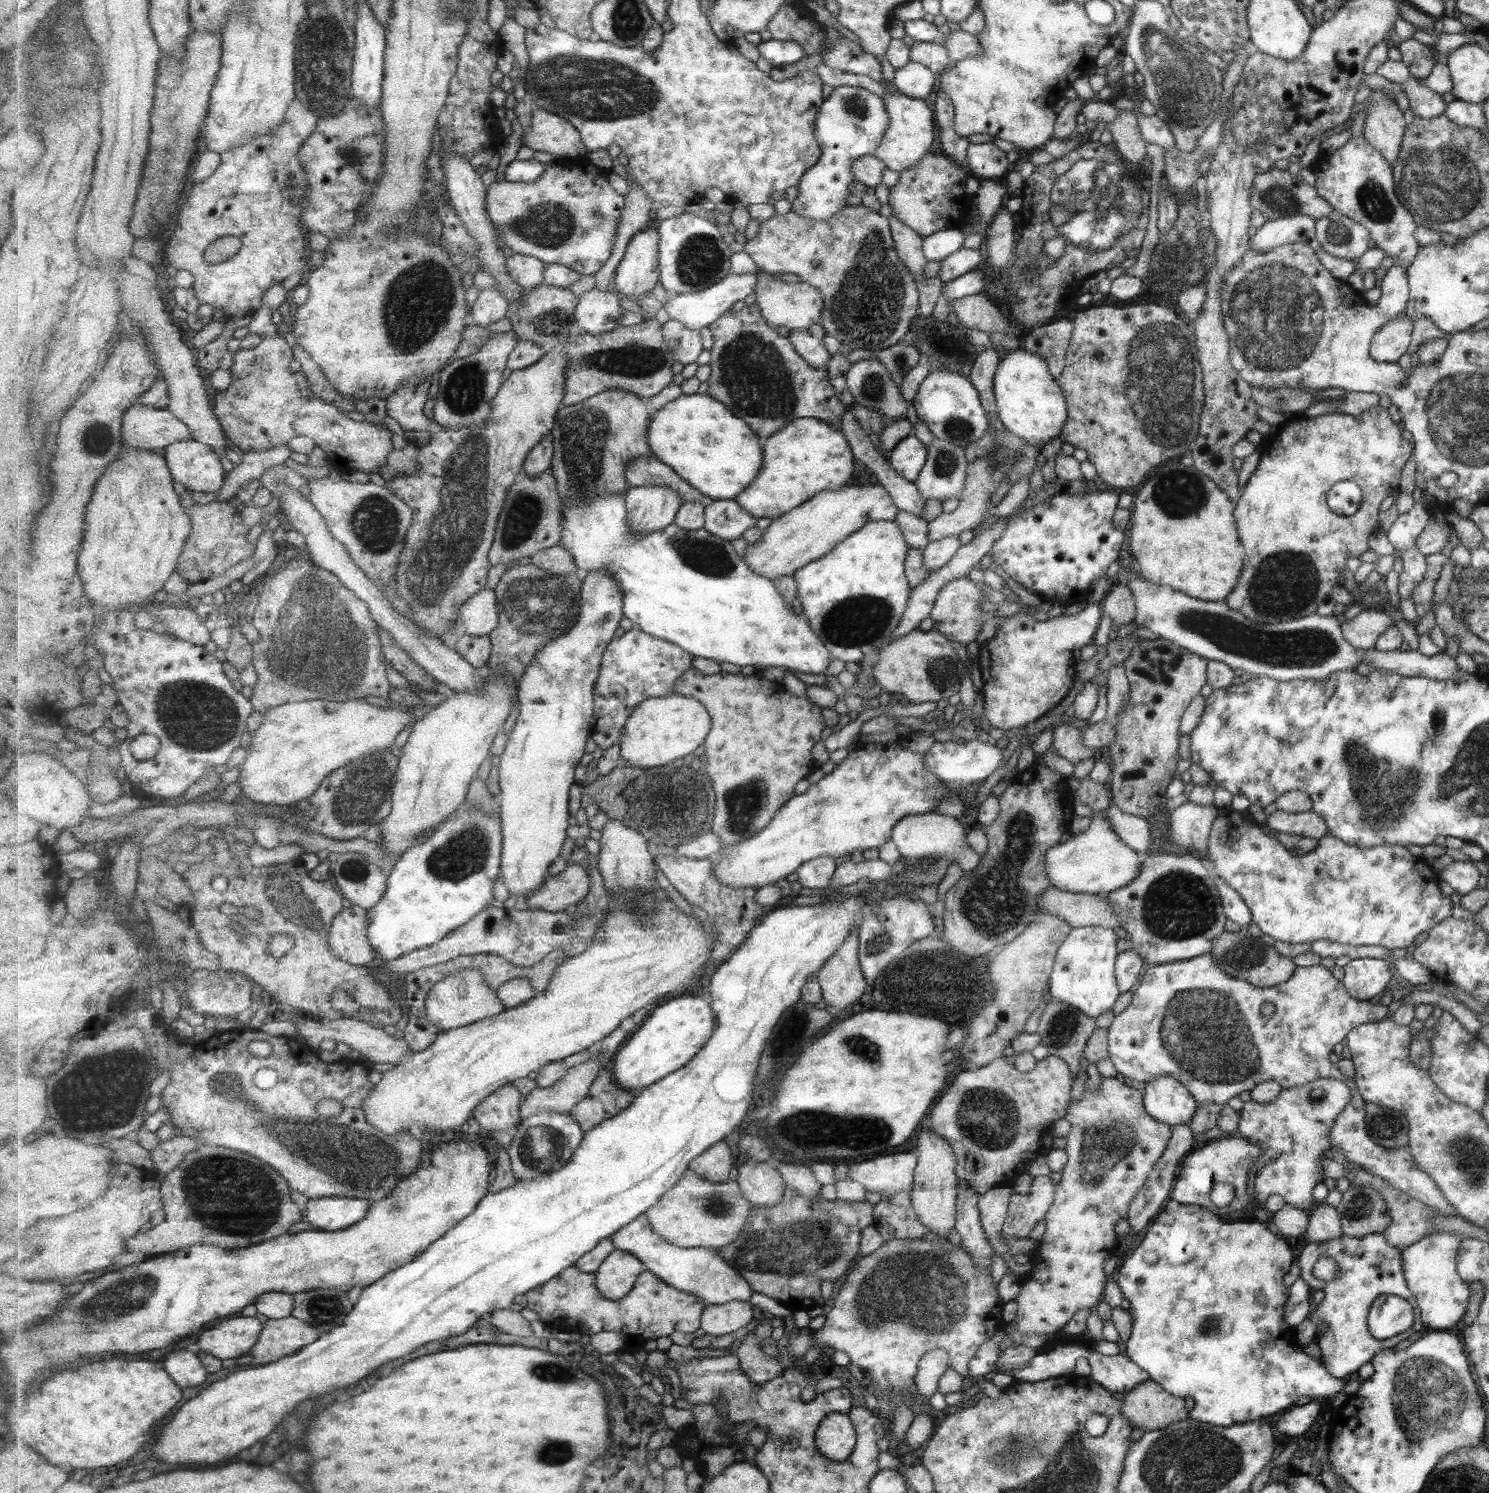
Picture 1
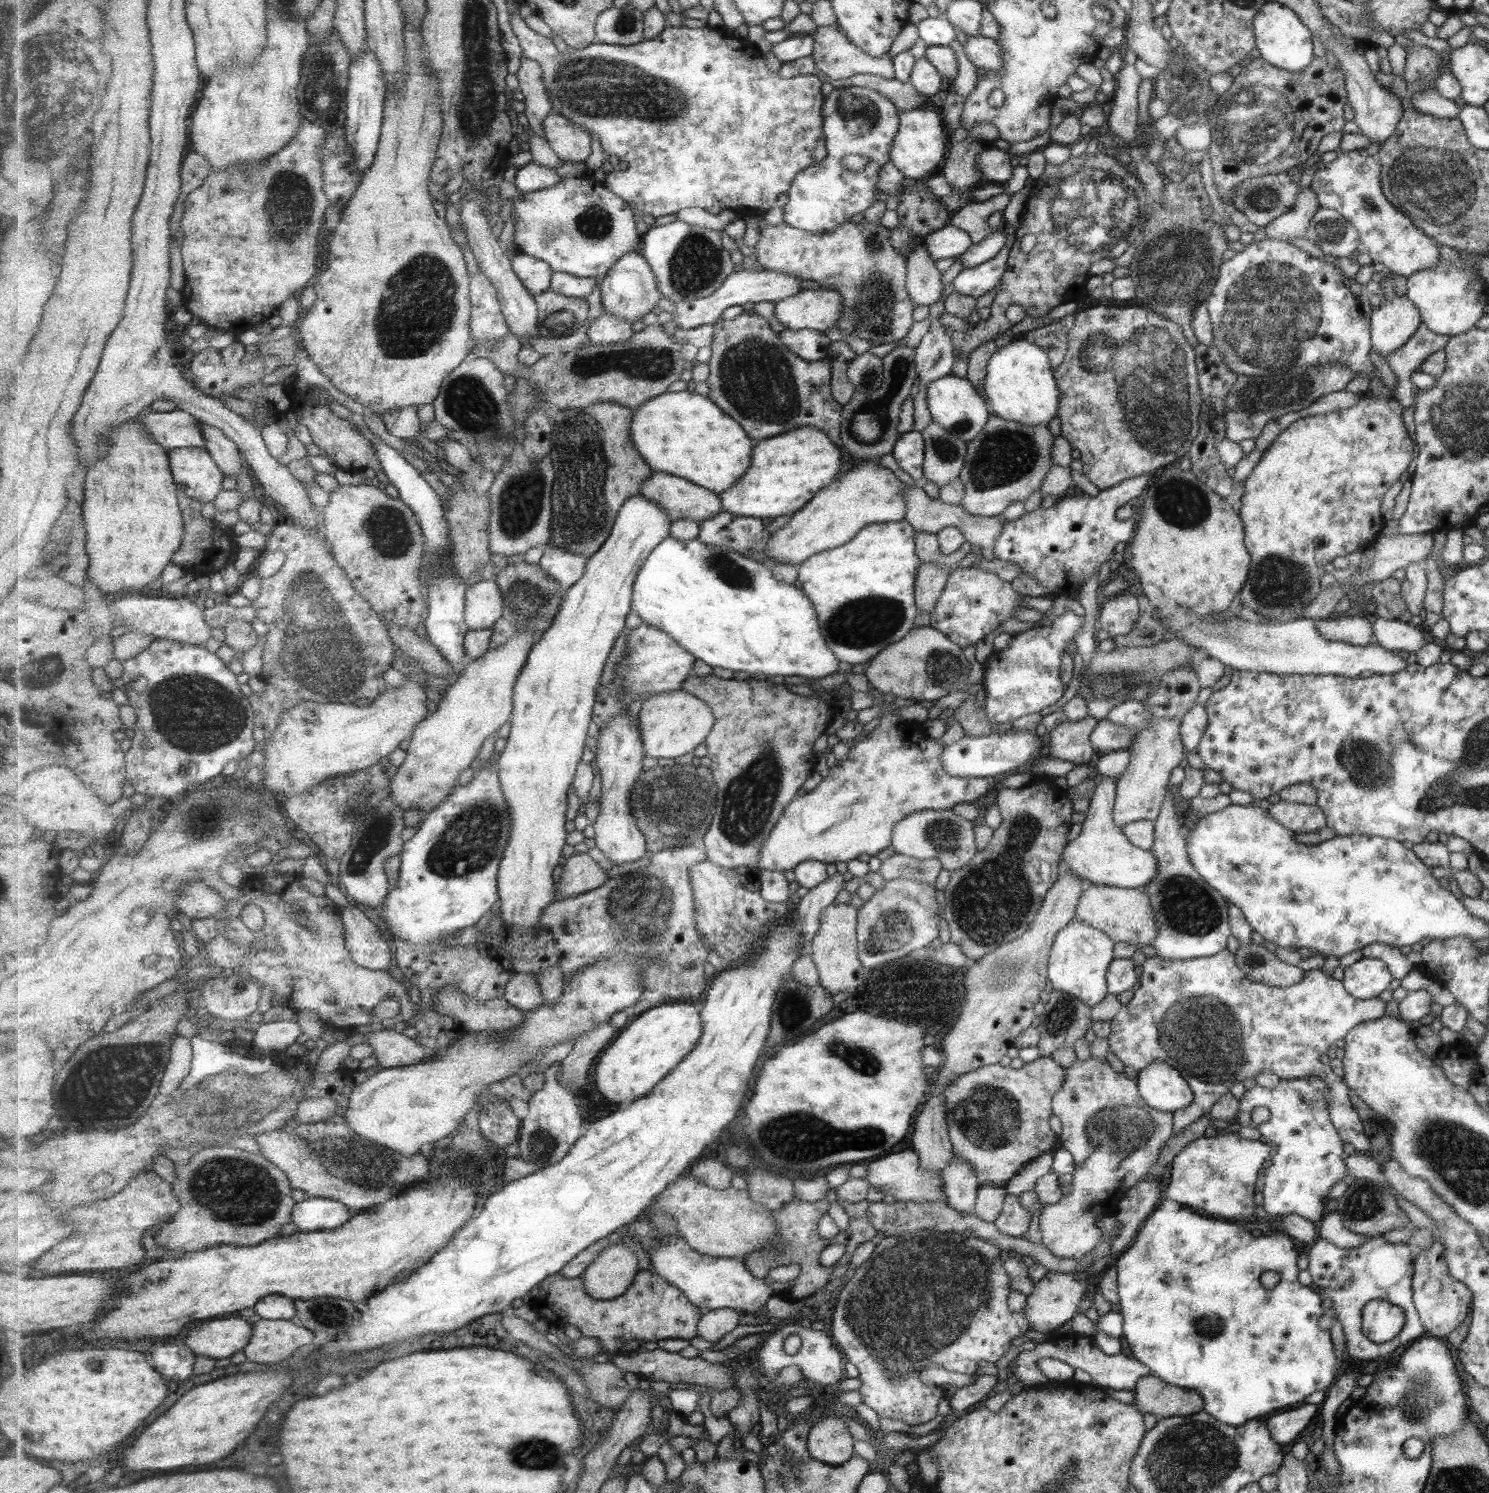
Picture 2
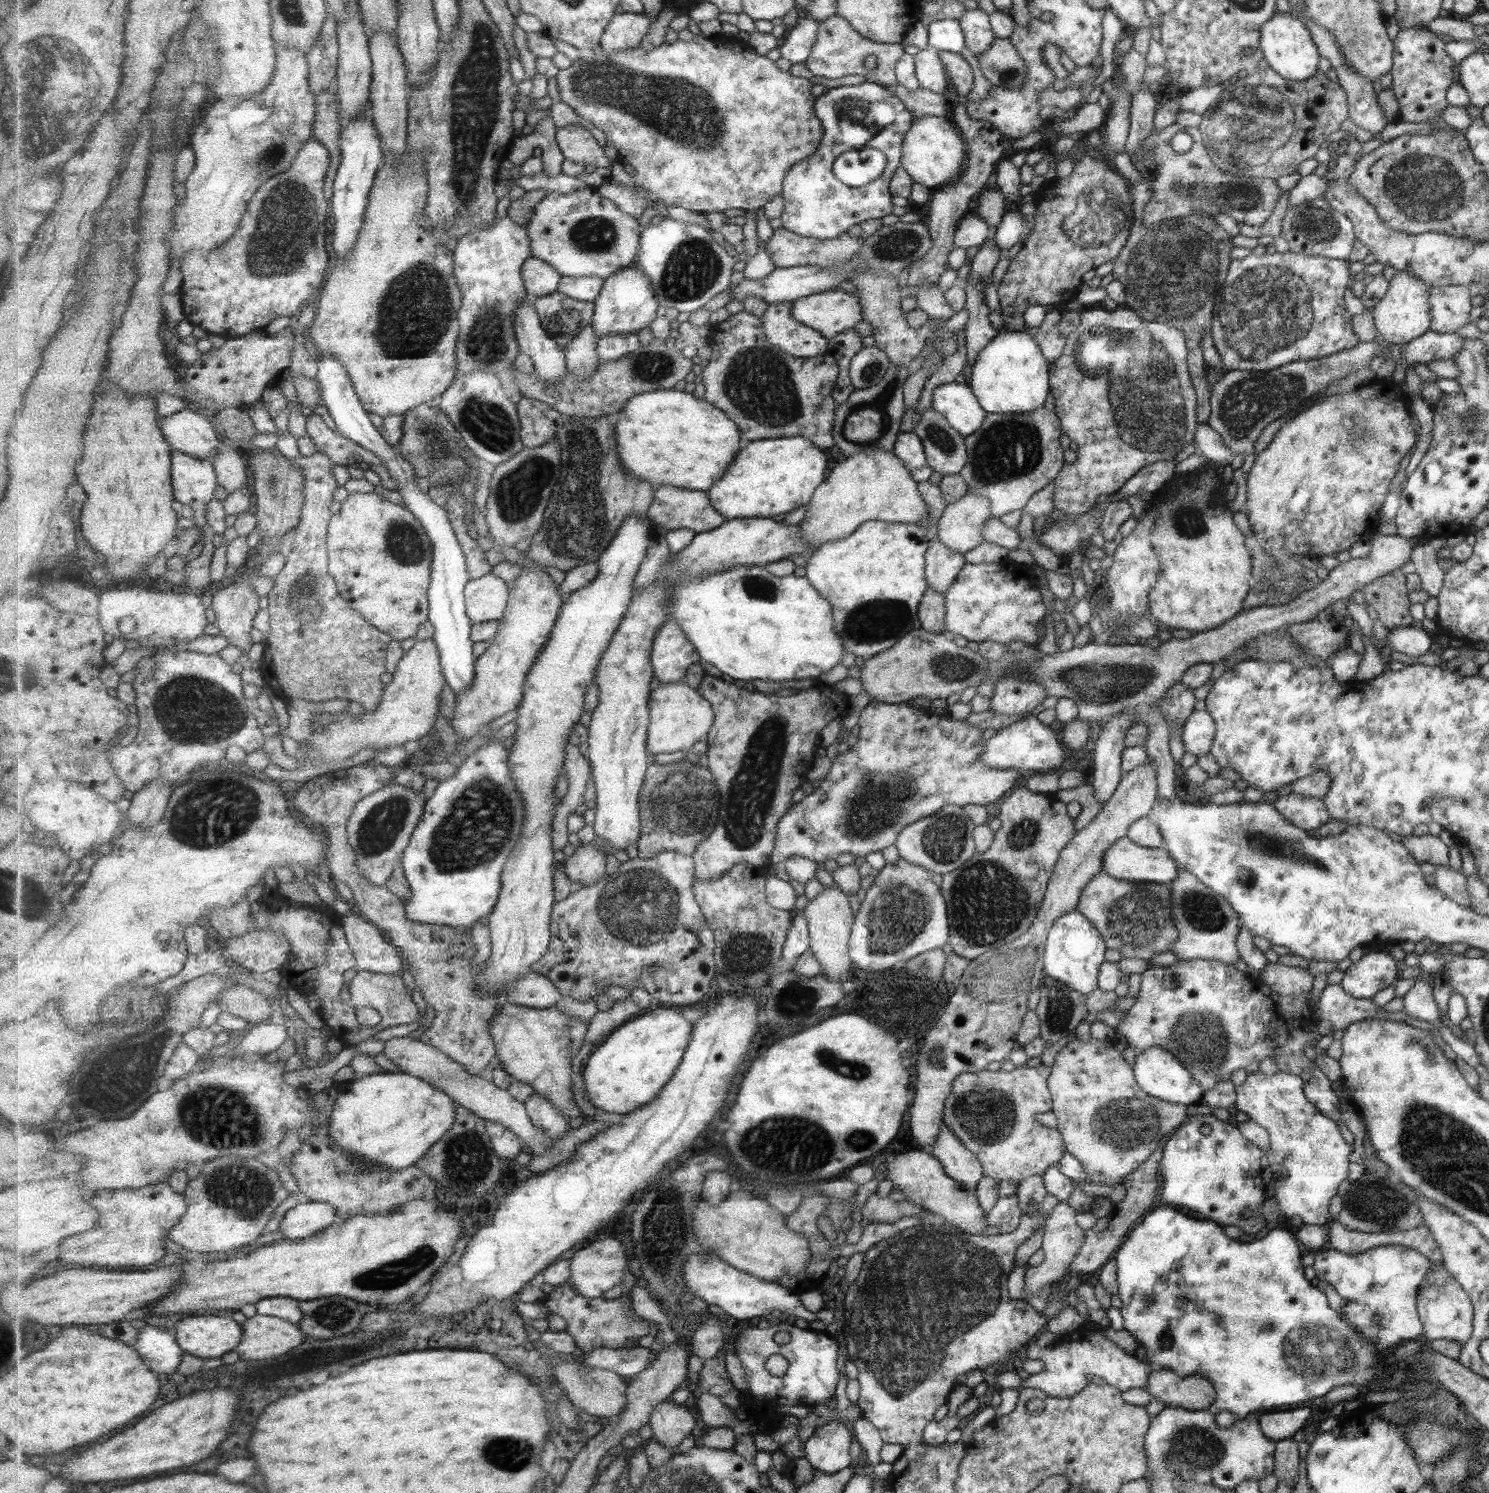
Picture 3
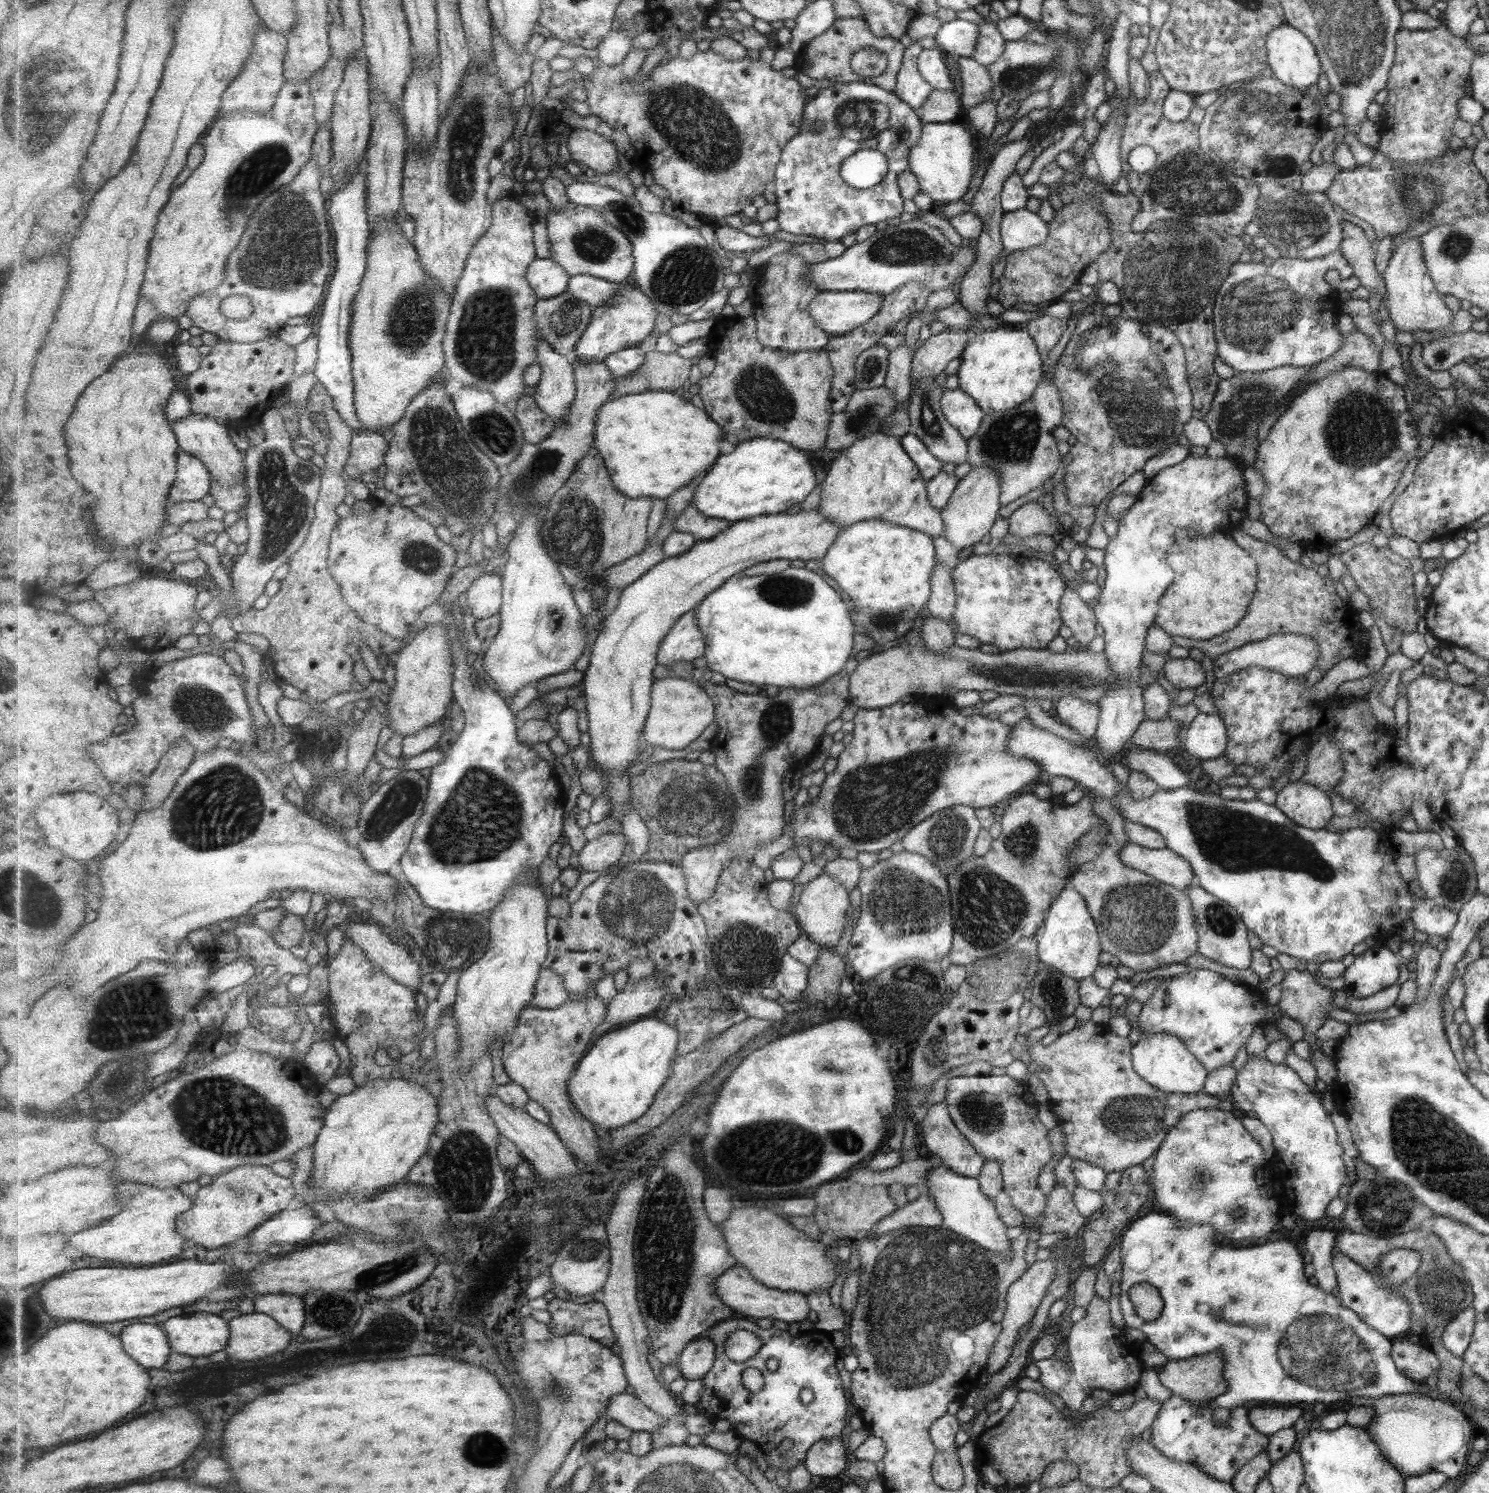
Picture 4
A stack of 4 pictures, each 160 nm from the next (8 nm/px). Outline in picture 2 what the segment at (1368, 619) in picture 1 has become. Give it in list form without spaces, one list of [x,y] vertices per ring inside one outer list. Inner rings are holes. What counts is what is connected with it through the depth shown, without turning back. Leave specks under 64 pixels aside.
[[[1358,616],[1317,619],[1316,625],[1321,638],[1331,642],[1348,643],[1350,646],[1368,646],[1372,640],[1372,622]]]

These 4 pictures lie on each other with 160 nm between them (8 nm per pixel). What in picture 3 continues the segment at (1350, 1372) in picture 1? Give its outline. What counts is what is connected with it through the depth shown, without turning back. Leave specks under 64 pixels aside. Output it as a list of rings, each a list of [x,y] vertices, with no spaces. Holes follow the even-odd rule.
[[[1391,1243],[1364,1253],[1349,1255],[1337,1250],[1318,1251],[1313,1258],[1314,1281],[1328,1282],[1344,1300],[1343,1318],[1372,1342],[1376,1350],[1393,1348],[1403,1340],[1421,1336],[1417,1318],[1417,1288],[1422,1284],[1430,1262],[1419,1251]]]

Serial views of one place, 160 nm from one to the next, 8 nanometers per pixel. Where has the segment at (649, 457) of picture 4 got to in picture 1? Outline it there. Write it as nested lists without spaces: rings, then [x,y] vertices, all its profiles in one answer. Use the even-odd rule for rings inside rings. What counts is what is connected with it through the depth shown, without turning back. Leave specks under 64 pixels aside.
[[[709,394],[681,395],[661,410],[653,412],[649,442],[655,457],[668,463],[693,488],[700,490],[705,496],[713,500],[739,498],[741,492],[745,492],[745,488],[751,486],[753,480],[759,476],[763,462],[765,462],[761,438],[751,430],[751,425],[747,424],[745,420],[737,418],[724,402]]]

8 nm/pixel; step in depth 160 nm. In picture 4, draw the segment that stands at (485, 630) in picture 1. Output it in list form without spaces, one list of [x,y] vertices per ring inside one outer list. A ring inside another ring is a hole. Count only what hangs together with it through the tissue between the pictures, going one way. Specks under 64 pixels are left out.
[[[495,573],[480,576],[466,592],[470,612],[478,619],[500,614],[504,601],[504,577]]]

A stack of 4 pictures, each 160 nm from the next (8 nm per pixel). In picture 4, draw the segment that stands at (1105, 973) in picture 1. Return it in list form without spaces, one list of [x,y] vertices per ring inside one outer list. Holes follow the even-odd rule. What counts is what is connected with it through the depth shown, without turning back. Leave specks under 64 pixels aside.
[[[1070,886],[1061,889],[1049,905],[1047,916],[1037,934],[1037,952],[1042,966],[1051,966],[1057,972],[1079,982],[1092,976],[1100,965],[1099,930],[1082,895]]]

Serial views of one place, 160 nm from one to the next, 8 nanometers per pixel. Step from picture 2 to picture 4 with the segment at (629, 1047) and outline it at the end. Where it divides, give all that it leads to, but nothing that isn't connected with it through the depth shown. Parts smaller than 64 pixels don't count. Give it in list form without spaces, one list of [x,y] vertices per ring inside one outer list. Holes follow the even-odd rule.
[[[647,1016],[646,1018],[641,1018],[639,1021],[635,1021],[634,1023],[626,1024],[622,1027],[615,1028],[615,1030],[610,1033],[606,1033],[603,1037],[600,1038],[597,1043],[589,1050],[589,1052],[582,1058],[582,1060],[577,1065],[577,1069],[575,1069],[574,1075],[571,1077],[569,1088],[570,1095],[574,1100],[574,1103],[578,1106],[577,1110],[583,1114],[583,1118],[587,1118],[589,1122],[601,1126],[601,1128],[605,1128],[607,1131],[611,1130],[619,1130],[623,1128],[623,1126],[628,1126],[633,1122],[642,1118],[648,1111],[651,1109],[651,1105],[656,1101],[657,1094],[660,1093],[660,1090],[664,1088],[665,1083],[672,1076],[672,1066],[674,1063],[674,1058],[677,1057],[677,1049],[680,1045],[680,1032],[676,1026],[672,1024],[666,1023],[663,1018],[657,1019],[657,1017]]]

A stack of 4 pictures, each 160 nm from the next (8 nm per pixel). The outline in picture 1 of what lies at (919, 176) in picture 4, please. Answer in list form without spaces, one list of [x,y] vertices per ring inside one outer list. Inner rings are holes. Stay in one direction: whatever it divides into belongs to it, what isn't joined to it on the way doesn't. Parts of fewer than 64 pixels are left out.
[[[884,60],[881,65],[883,70],[883,82],[889,86],[887,96],[882,96],[885,109],[888,113],[888,128],[885,129],[883,140],[876,146],[876,152],[872,155],[883,162],[883,165],[891,171],[901,172],[907,170],[909,166],[915,166],[924,154],[927,154],[933,142],[933,115],[924,99],[909,98],[908,95],[901,94],[892,86],[894,68]]]

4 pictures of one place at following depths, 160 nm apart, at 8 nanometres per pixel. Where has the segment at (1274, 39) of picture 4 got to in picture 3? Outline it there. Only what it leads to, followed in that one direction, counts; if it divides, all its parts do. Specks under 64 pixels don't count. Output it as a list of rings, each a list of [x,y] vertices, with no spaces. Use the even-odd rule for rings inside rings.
[[[1276,11],[1261,26],[1259,41],[1265,62],[1283,78],[1299,82],[1308,79],[1315,73],[1315,66],[1319,60],[1315,43],[1304,23],[1299,18],[1294,17],[1293,14]]]

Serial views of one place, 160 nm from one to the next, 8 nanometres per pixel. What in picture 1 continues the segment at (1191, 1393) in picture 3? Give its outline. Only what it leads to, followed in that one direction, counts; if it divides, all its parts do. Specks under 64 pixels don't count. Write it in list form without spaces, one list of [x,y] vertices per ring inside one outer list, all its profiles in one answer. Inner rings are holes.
[[[1151,1379],[1140,1382],[1135,1389],[1124,1394],[1121,1415],[1131,1425],[1143,1432],[1161,1430],[1174,1422],[1188,1418],[1184,1400],[1175,1398]]]

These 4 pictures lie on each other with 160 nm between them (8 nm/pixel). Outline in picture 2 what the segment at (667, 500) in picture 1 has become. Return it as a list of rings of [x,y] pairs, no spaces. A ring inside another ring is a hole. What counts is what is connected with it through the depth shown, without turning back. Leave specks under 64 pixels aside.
[[[645,495],[628,498],[621,507],[611,536],[601,548],[589,556],[583,578],[569,588],[555,622],[542,636],[522,670],[514,693],[514,714],[510,720],[511,731],[504,751],[496,762],[499,768],[504,797],[512,813],[512,837],[500,864],[498,886],[501,898],[501,920],[508,930],[515,929],[520,935],[534,935],[545,909],[556,898],[554,870],[567,846],[567,810],[569,790],[582,762],[585,742],[596,702],[597,686],[601,684],[607,658],[619,638],[627,632],[625,620],[632,610],[633,589],[636,578],[647,557],[661,542],[671,535],[672,518],[658,503]]]

